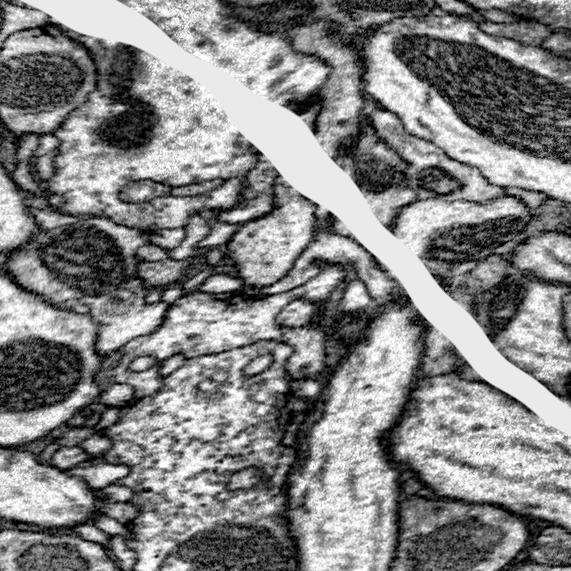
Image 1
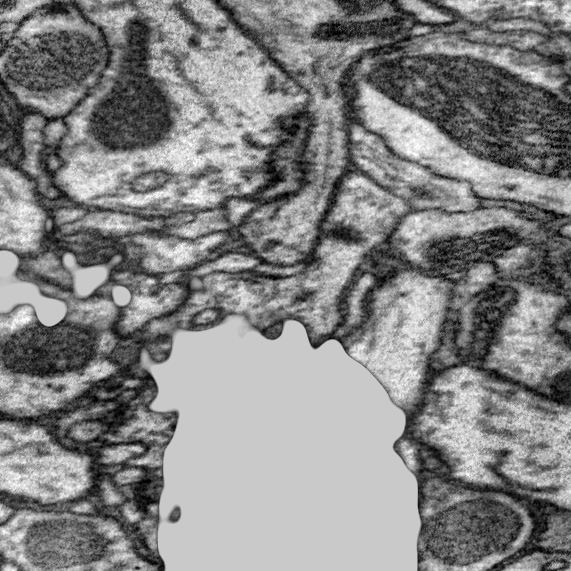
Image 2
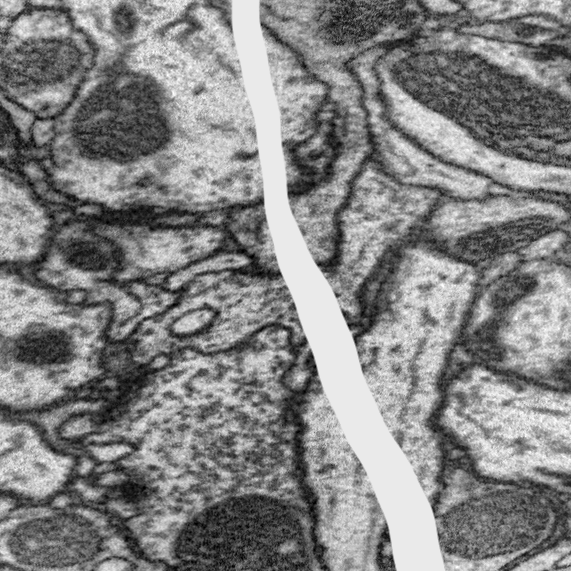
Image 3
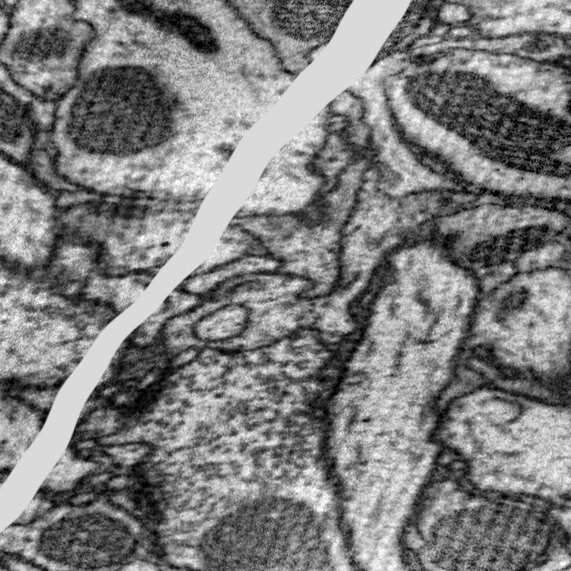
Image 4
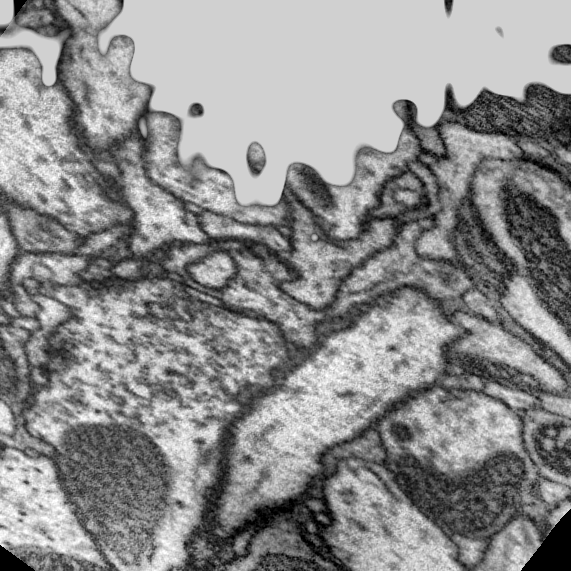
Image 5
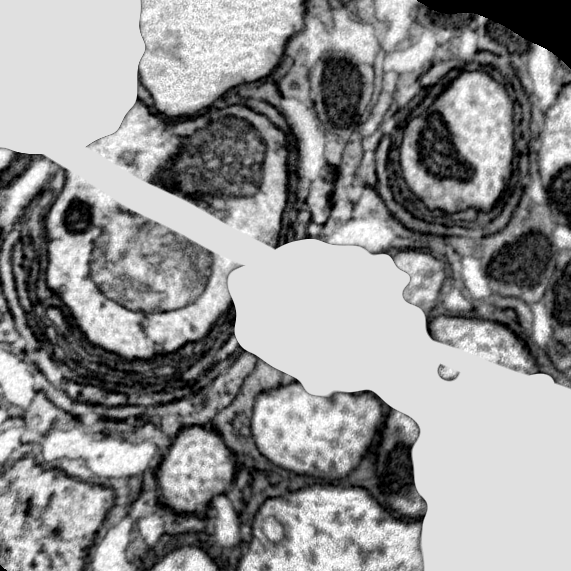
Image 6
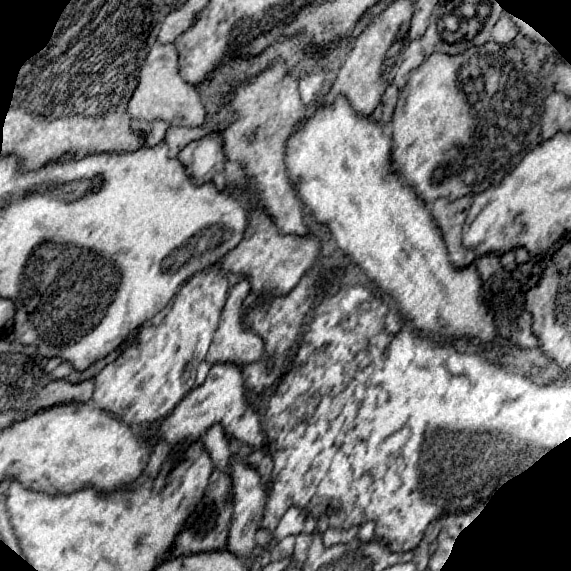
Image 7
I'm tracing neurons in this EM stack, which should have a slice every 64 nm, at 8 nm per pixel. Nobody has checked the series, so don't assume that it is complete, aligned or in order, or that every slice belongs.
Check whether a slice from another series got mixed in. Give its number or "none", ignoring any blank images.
6

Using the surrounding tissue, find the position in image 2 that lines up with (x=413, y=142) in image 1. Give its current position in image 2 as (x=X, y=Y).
(x=397, y=161)

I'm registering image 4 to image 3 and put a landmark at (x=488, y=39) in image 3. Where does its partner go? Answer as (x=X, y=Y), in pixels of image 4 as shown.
(x=495, y=54)

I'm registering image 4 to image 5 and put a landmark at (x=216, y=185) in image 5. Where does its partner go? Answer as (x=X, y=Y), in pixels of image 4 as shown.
(x=160, y=238)

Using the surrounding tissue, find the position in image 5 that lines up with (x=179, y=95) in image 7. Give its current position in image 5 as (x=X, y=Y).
(x=469, y=167)

